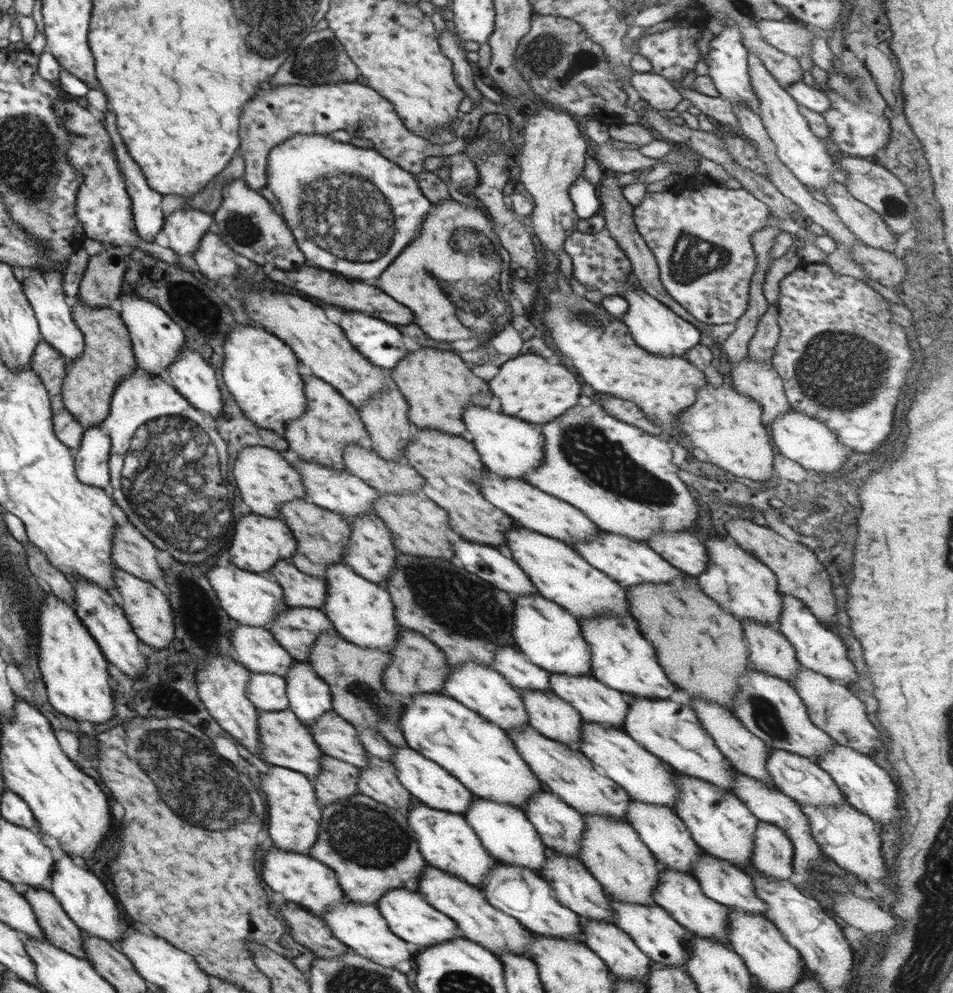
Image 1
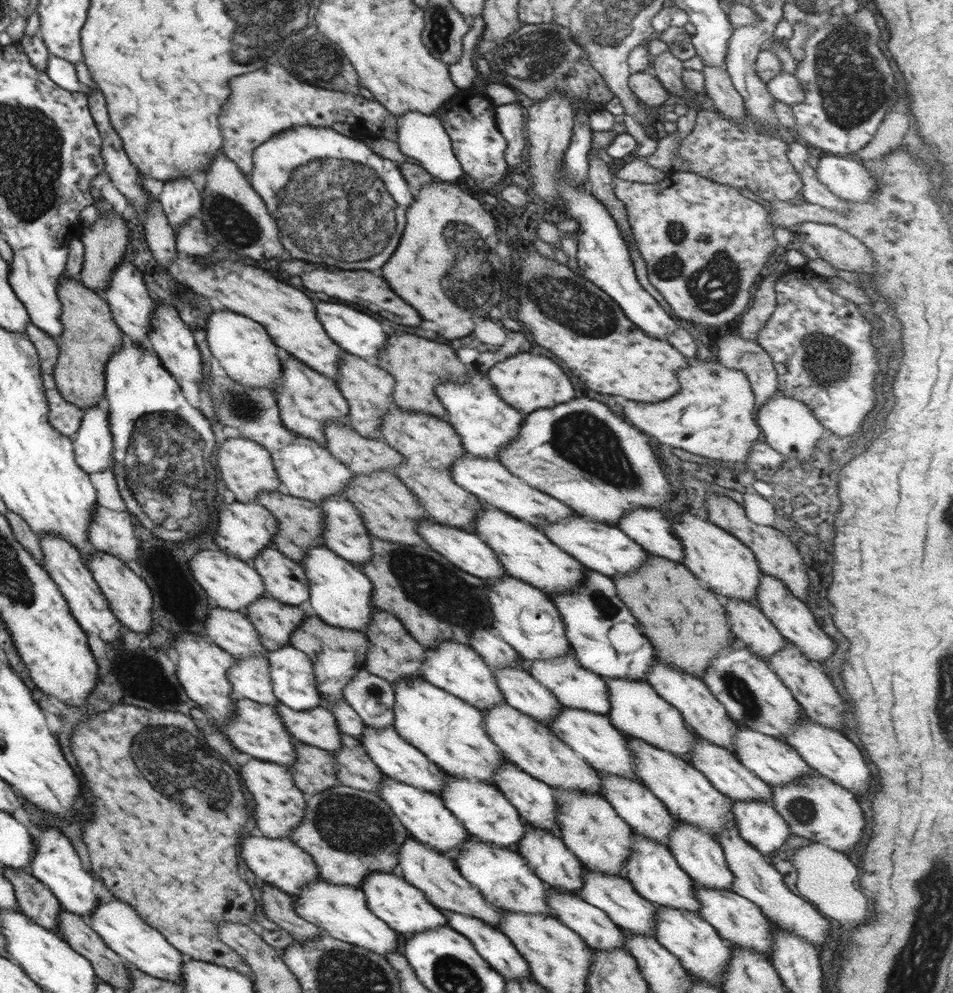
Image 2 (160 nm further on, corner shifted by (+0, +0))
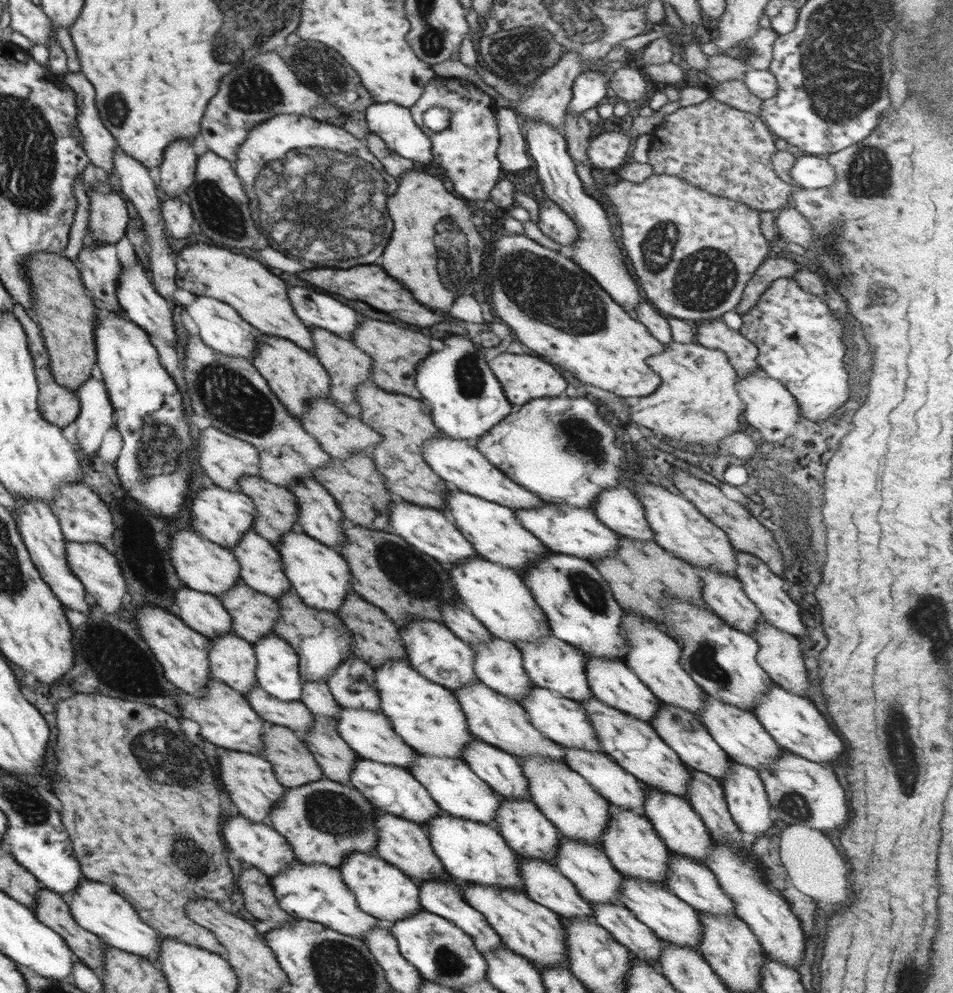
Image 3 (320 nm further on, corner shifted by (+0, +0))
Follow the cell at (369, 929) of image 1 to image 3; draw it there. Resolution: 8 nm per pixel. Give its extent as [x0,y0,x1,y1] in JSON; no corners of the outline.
[269,862,382,940]

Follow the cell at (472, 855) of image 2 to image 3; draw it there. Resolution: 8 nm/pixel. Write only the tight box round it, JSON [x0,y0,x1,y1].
[424,811,526,892]

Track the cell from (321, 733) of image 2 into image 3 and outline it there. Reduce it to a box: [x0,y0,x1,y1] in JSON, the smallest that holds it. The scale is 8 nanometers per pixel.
[243,686,314,734]

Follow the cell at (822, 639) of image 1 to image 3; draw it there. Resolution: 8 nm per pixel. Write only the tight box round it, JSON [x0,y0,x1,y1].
[735,550,806,637]

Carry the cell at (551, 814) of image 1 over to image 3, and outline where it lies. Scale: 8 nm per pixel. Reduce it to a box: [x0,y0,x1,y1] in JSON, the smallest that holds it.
[463,738,532,801]

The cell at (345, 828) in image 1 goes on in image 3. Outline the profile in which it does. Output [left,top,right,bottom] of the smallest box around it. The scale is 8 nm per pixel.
[269,778,378,868]

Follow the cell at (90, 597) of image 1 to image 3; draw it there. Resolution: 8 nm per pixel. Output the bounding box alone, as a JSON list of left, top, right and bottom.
[15,499,96,618]

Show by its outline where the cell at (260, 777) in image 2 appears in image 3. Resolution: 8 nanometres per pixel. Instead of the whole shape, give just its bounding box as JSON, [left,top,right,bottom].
[218,751,286,823]

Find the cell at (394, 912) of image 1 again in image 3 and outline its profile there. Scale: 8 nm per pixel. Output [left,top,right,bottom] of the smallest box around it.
[338,852,424,926]

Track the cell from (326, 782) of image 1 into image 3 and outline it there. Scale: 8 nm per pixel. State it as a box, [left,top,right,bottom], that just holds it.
[262,723,324,788]

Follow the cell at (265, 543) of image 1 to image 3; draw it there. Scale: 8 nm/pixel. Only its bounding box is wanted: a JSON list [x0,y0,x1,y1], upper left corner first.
[190,486,256,549]

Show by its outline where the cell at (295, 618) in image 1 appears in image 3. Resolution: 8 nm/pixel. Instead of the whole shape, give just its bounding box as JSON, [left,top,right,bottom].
[218,583,280,644]

